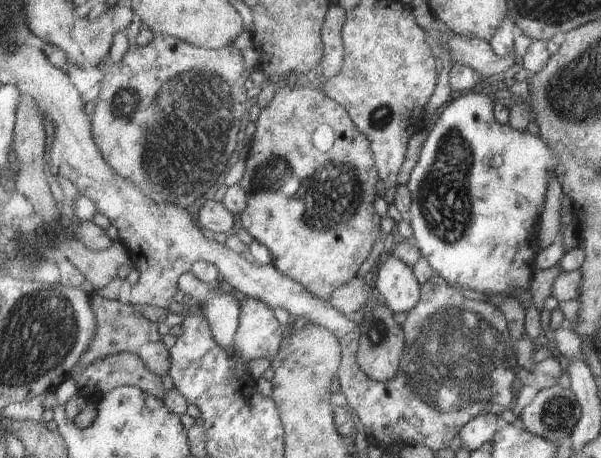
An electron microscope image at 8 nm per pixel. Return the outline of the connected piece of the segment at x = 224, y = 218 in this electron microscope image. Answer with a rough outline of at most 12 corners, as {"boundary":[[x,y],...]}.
{"boundary":[[212,198],[200,208],[197,223],[208,234],[229,235],[235,214]]}

